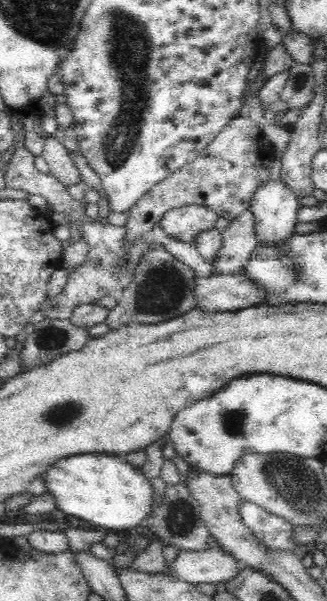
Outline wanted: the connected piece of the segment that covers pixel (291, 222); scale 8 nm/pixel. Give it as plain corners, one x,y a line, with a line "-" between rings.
270,180
257,190
249,204
258,245
277,245
293,235
299,200
283,181

